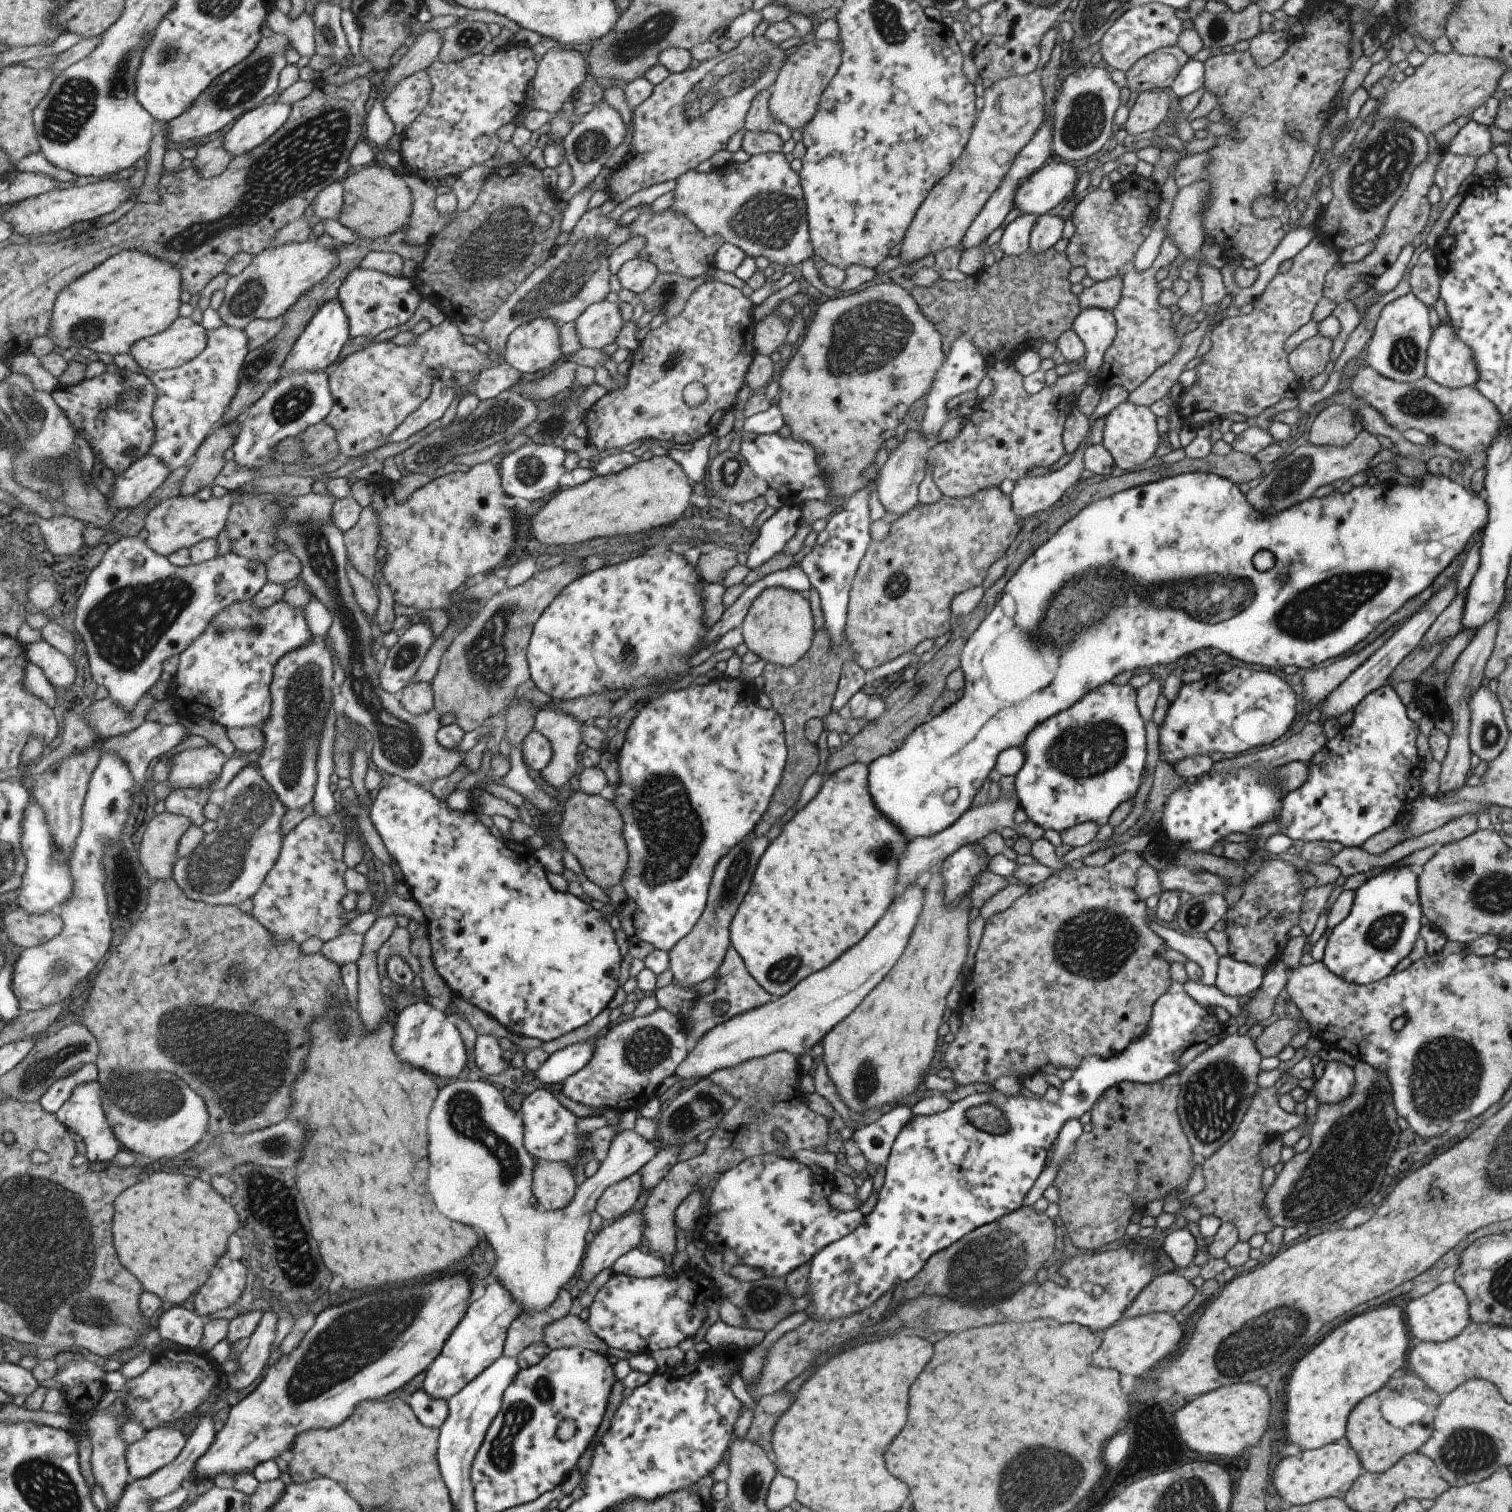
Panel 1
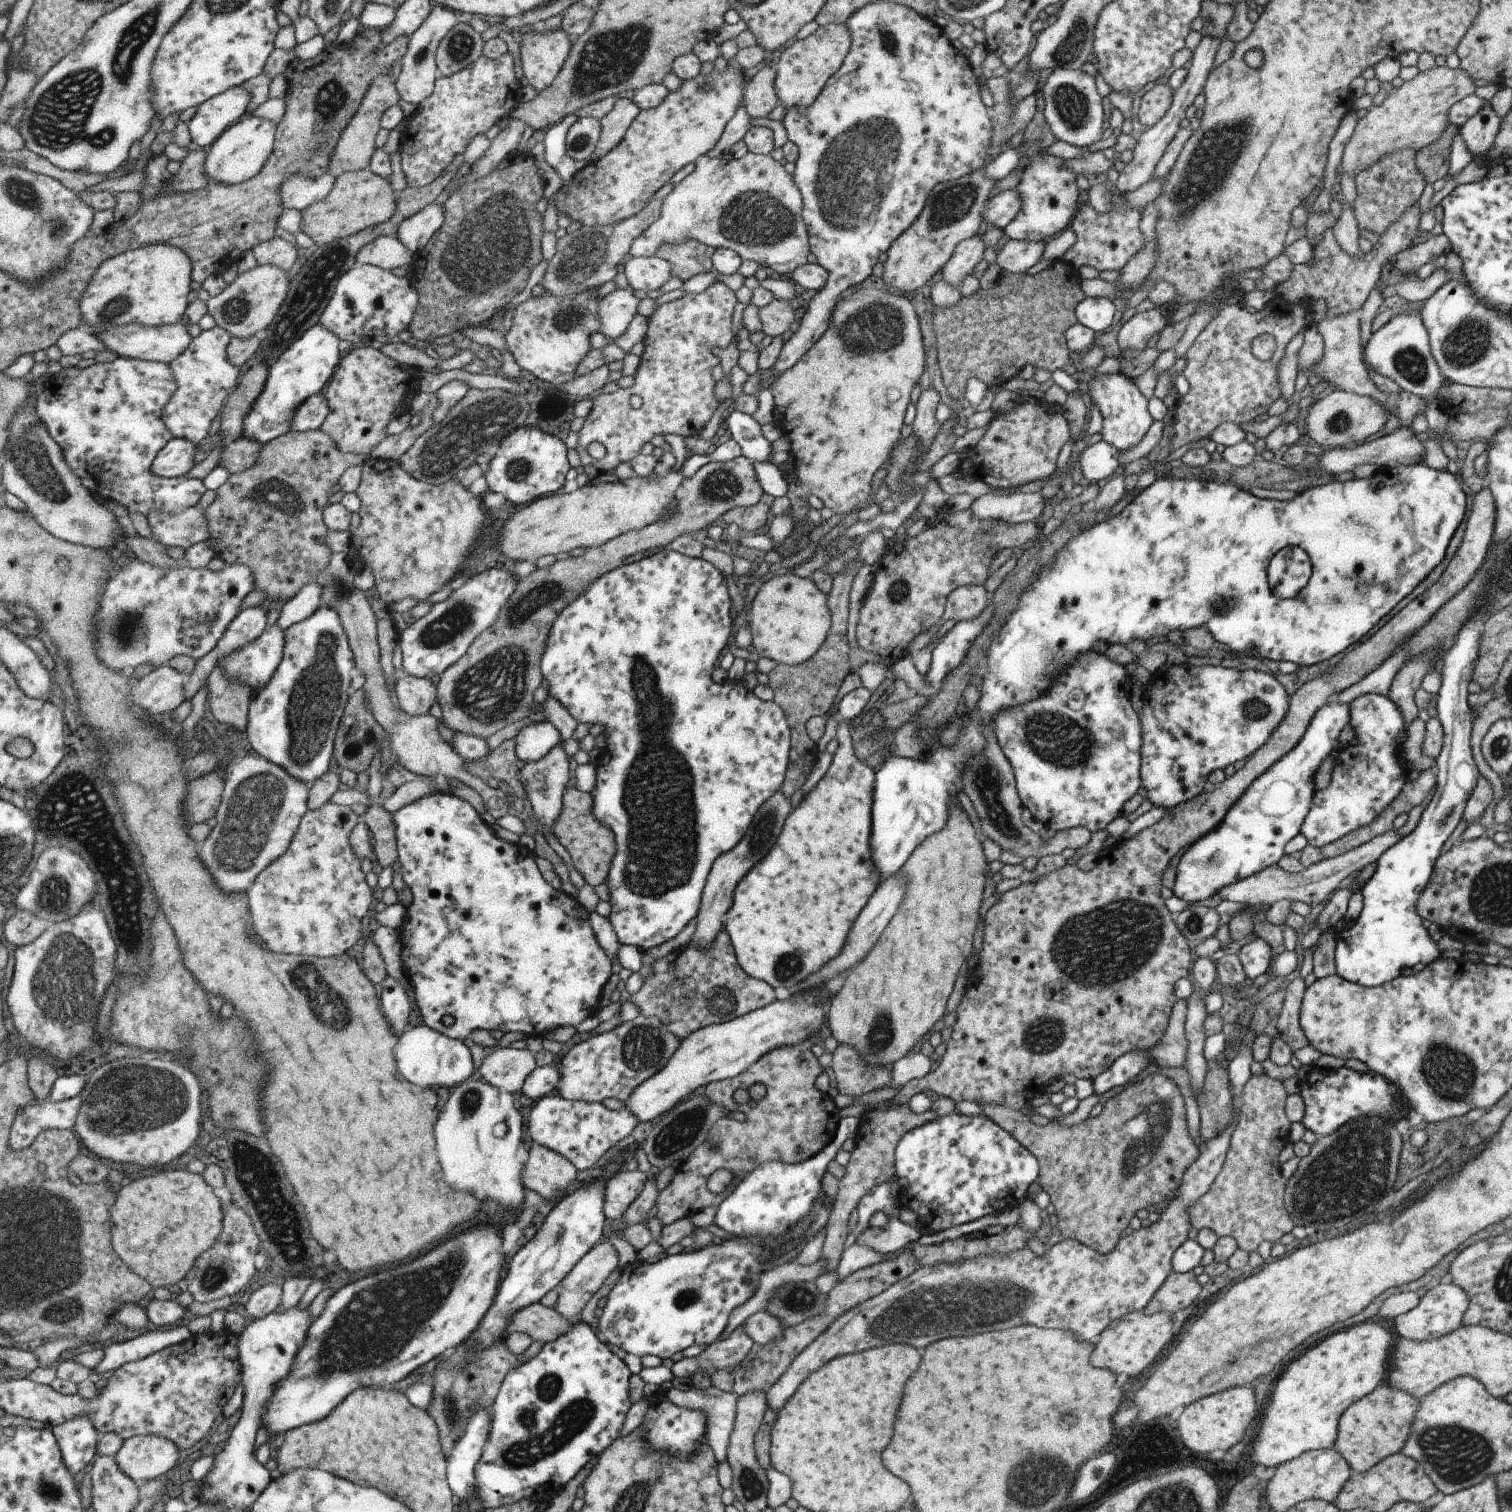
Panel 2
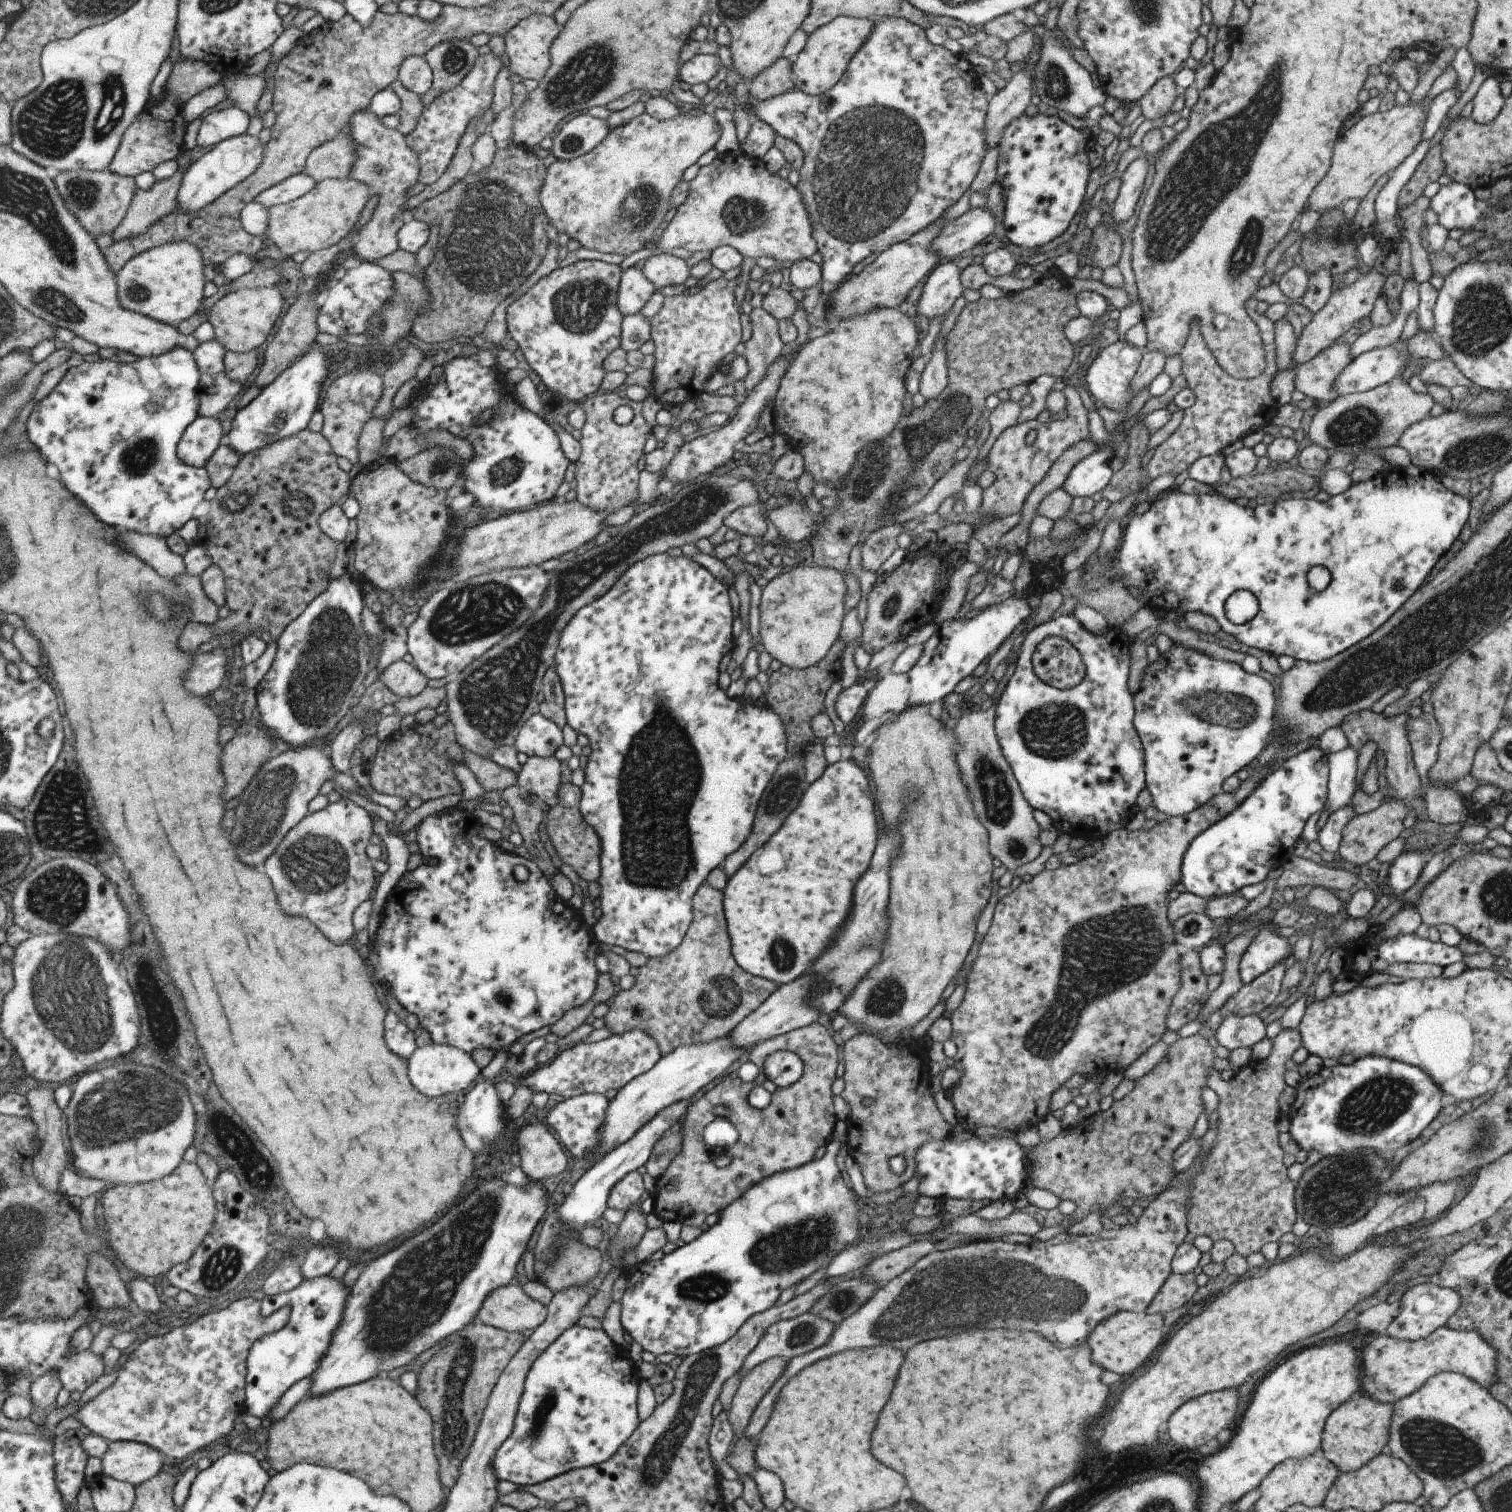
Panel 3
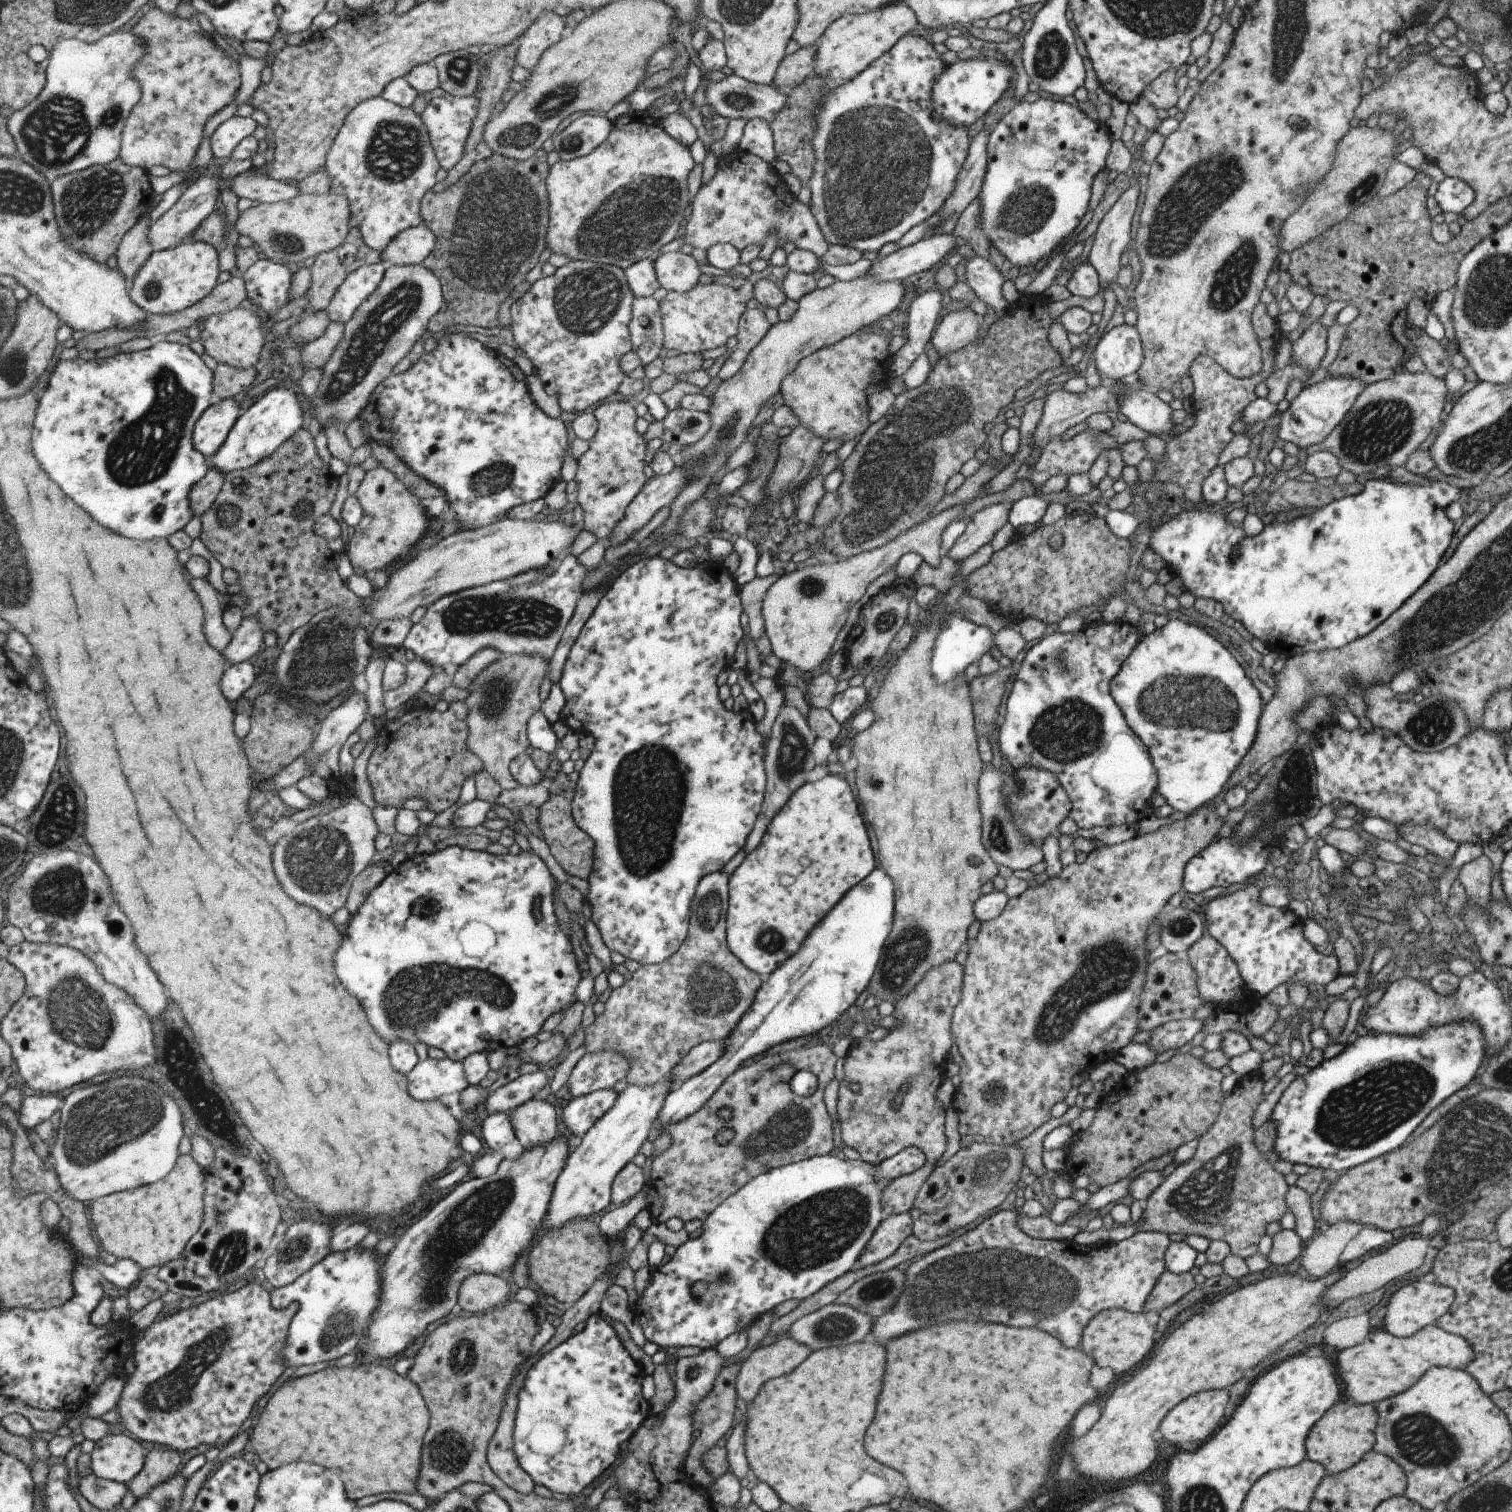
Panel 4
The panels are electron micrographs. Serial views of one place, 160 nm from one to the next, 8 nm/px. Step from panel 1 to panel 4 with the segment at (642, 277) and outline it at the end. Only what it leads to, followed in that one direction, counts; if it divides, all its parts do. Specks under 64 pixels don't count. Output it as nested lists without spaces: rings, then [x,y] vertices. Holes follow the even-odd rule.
[[[680,251],[661,253],[653,262],[658,284],[666,291],[684,293],[698,284],[700,264]]]

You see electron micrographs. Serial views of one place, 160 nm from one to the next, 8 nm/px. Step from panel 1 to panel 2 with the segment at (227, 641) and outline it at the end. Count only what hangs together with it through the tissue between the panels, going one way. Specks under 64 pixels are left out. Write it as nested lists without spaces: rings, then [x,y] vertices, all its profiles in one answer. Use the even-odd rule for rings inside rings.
[[[273,624],[242,651],[225,655],[215,667],[221,667],[228,677],[235,677],[242,683],[249,683],[254,691],[267,684],[281,662],[286,630]]]

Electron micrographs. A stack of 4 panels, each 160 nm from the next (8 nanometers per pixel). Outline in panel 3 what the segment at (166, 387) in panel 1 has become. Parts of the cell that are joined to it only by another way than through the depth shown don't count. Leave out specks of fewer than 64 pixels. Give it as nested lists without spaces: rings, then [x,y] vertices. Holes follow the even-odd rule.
[[[213,338],[209,342],[199,344],[193,352],[201,367],[200,416],[219,416],[239,396],[239,392],[241,392],[241,383],[231,380],[225,374],[225,362],[223,362],[223,358],[227,354],[227,348],[220,341]]]

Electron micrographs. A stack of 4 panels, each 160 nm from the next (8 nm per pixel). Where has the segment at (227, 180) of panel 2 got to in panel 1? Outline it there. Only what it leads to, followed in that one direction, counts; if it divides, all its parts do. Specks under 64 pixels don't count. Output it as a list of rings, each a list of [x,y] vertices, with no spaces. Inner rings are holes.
[[[271,99],[242,114],[224,134],[224,147],[233,158],[255,150],[288,122],[291,112],[292,105],[276,103]]]

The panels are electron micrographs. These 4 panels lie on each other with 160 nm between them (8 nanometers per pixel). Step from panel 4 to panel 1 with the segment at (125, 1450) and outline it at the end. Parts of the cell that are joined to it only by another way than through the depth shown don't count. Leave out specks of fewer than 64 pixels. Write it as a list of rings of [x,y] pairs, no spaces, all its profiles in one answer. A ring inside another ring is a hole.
[[[171,1425],[151,1429],[141,1440],[129,1446],[126,1455],[132,1477],[135,1480],[144,1479],[155,1474],[163,1467],[167,1467],[181,1454],[187,1443],[185,1434],[181,1434],[181,1430],[173,1428]]]

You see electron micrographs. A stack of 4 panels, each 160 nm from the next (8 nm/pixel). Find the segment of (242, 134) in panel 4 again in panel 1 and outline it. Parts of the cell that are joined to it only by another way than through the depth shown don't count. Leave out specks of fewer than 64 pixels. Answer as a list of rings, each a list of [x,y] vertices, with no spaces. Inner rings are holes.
[[[273,32],[271,38],[263,37],[259,46],[247,59],[224,72],[219,79],[215,79],[212,86],[176,119],[166,122],[169,128],[168,140],[176,142],[193,142],[205,136],[219,136],[227,126],[231,126],[240,116],[262,106],[273,99],[279,92],[284,68],[288,66],[285,51],[287,45],[293,43],[286,37]]]

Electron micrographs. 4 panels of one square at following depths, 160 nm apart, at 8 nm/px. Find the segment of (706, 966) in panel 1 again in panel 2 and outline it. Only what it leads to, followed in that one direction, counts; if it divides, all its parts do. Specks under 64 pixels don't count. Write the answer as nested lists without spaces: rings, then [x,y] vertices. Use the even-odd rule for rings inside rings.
[[[781,789],[776,790],[757,809],[741,840],[731,850],[720,854],[712,862],[704,887],[702,888],[696,930],[685,945],[691,945],[698,949],[708,949],[708,946],[712,944],[716,933],[723,928],[724,914],[732,903],[732,894],[736,884],[765,852],[769,852],[769,848],[773,846],[773,842],[775,842],[775,838],[777,838],[777,834],[779,834],[779,830],[781,830],[785,817],[789,814],[791,808],[789,799],[781,792]]]

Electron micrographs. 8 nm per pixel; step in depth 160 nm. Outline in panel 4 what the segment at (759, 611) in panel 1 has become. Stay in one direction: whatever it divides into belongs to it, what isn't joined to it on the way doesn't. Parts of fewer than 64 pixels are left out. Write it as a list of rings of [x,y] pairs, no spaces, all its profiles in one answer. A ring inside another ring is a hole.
[[[969,503],[951,505],[900,532],[893,540],[870,551],[863,551],[833,563],[813,566],[799,565],[793,572],[783,573],[767,589],[760,606],[764,620],[764,633],[770,650],[787,665],[807,673],[819,667],[827,658],[837,632],[851,610],[861,598],[865,588],[885,574],[905,553],[917,553],[923,561],[935,567],[942,555],[939,548],[941,532],[953,520],[963,519],[963,508]]]

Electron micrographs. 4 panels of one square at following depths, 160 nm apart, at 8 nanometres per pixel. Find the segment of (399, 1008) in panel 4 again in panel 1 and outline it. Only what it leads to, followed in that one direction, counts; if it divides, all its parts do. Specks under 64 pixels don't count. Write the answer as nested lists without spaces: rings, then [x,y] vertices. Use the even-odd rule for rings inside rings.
[[[394,775],[391,782],[379,790],[370,809],[370,822],[377,830],[384,846],[393,860],[400,867],[403,882],[409,887],[413,900],[417,902],[427,918],[427,934],[431,941],[431,958],[443,983],[462,999],[476,1006],[505,1026],[510,1033],[538,1038],[541,1042],[549,1042],[559,1038],[579,1026],[583,1026],[595,1018],[611,1000],[618,987],[616,978],[619,974],[619,952],[613,930],[608,921],[597,909],[589,908],[587,902],[573,896],[569,891],[556,891],[547,882],[543,866],[539,866],[535,852],[529,852],[528,845],[505,838],[497,838],[489,827],[485,826],[470,809],[461,811],[449,808],[446,801],[439,800],[431,790],[419,786],[399,775]]]

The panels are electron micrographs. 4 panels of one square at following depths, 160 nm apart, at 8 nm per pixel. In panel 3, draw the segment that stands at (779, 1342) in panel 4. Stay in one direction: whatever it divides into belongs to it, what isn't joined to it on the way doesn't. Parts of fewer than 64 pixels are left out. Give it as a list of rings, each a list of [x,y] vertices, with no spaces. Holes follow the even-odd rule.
[[[774,1356],[753,1365],[753,1368],[740,1378],[733,1393],[729,1408],[729,1425],[733,1435],[741,1437],[753,1410],[771,1385],[784,1373],[789,1359]]]

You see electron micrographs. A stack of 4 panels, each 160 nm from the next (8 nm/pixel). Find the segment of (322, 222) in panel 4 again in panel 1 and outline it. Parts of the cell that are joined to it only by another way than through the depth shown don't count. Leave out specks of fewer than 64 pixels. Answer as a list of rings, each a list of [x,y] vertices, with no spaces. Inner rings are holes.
[[[368,164],[344,181],[344,210],[338,222],[357,233],[361,239],[379,239],[405,230],[413,219],[415,200],[405,175],[389,166]]]

